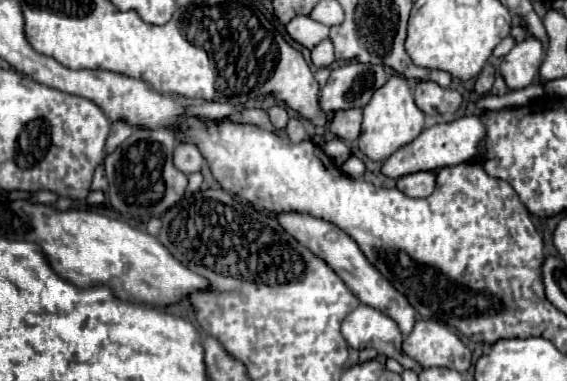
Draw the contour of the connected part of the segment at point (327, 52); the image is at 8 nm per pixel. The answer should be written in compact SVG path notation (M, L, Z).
M323 39L319 45L311 49L311 61L315 67L329 67L333 63L333 43L331 39Z

